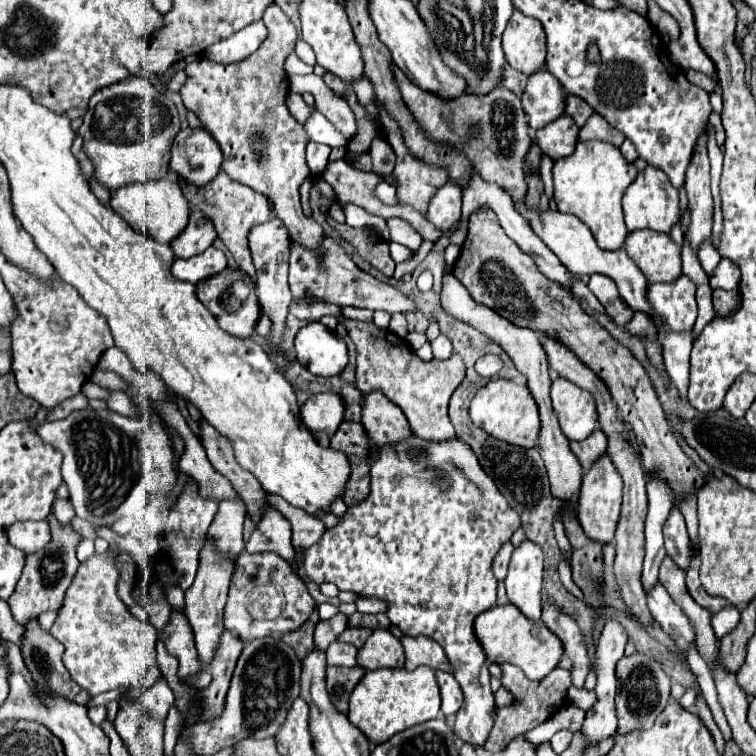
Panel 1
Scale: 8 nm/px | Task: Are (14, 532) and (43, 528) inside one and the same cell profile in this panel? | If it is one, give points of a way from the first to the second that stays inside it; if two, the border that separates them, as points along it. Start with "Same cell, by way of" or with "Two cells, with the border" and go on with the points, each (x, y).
Same cell, by way of (39, 539)

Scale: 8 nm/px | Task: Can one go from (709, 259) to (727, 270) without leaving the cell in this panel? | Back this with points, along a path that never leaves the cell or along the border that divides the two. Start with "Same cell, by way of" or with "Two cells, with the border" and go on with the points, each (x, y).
Two cells, with the border (708, 276), (712, 275), (715, 272), (715, 269), (717, 268), (717, 265), (719, 265), (719, 263), (721, 262), (722, 258)

